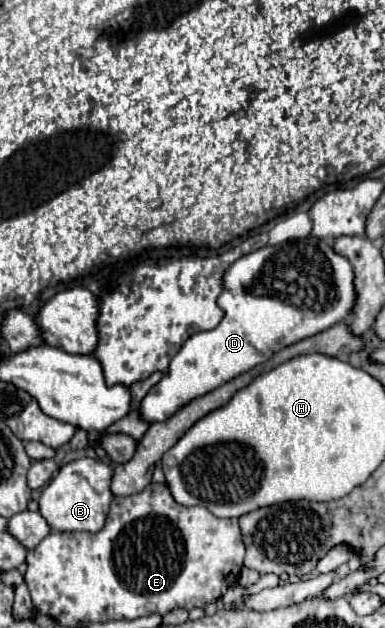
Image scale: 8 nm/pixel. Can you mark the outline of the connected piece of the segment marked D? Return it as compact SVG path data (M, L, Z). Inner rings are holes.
M307 236L299 240L289 240L277 246L265 246L259 248L243 258L239 258L223 278L223 292L217 298L219 308L225 312L223 320L217 324L217 328L193 334L181 350L175 354L169 366L169 374L161 378L157 386L151 388L151 392L141 402L141 418L147 422L163 422L169 416L173 416L183 404L189 400L203 396L221 384L233 380L235 376L251 370L257 364L263 364L269 360L275 352L303 340L309 336L315 336L327 328L331 328L337 322L343 322L355 300L355 288L353 288L353 268L347 258L335 254L329 242Z

